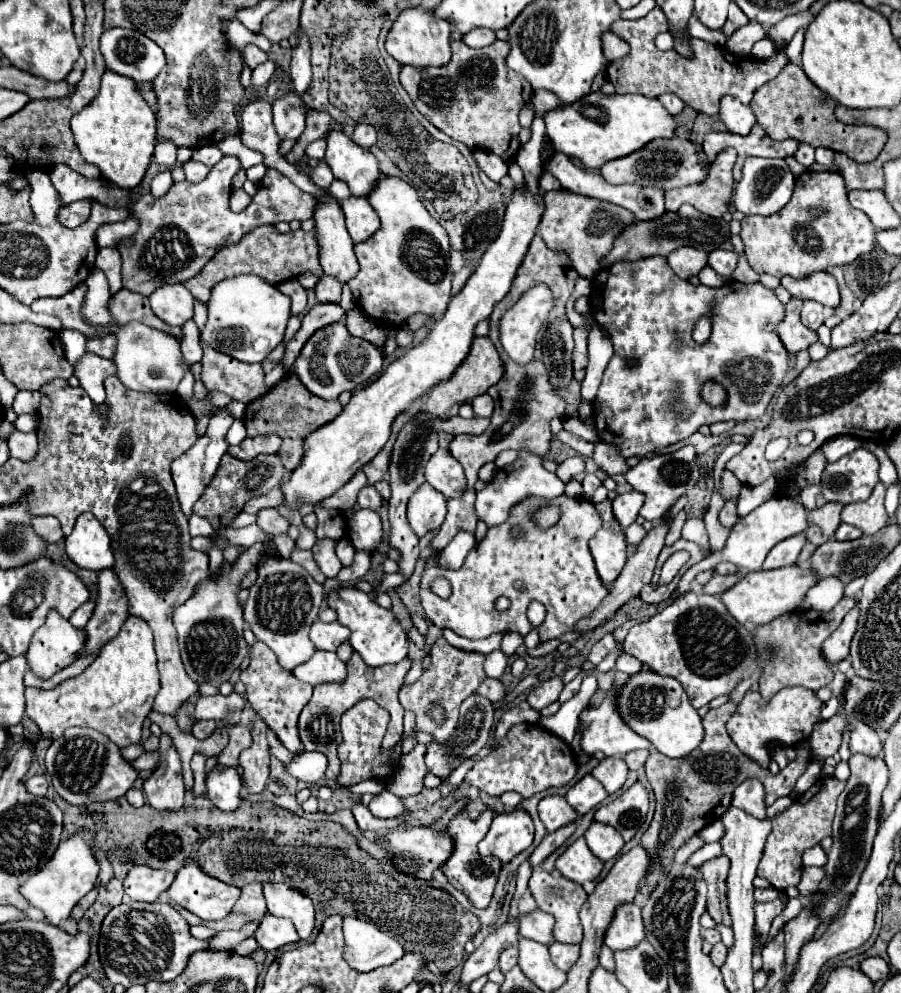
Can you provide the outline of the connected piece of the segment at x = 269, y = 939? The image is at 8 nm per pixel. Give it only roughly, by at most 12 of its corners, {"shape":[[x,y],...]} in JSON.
{"shape":[[264,915],[254,939],[266,951],[296,943],[292,921]]}

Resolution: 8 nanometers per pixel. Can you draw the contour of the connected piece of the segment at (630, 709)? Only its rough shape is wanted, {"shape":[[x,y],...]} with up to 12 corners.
{"shape":[[638,671],[616,689],[624,723],[682,759],[704,737],[678,679]]}

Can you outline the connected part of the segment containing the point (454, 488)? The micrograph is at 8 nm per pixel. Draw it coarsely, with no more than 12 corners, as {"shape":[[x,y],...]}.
{"shape":[[438,449],[426,465],[426,481],[446,499],[464,491],[458,461]]}

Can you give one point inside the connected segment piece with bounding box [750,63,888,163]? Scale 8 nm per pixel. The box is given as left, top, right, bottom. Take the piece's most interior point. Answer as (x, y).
(789, 106)

